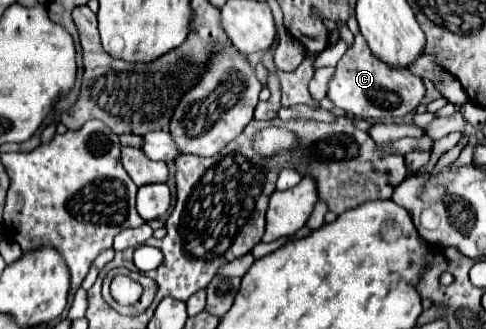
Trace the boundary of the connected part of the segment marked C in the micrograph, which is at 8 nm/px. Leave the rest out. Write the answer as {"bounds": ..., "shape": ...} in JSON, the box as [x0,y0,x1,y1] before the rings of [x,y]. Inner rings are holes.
{"bounds":[329,35,425,119],"shape":[[[363,35],[355,37],[355,43],[337,63],[337,71],[329,81],[329,99],[335,107],[343,109],[349,115],[361,119],[385,119],[385,117],[405,117],[421,103],[425,95],[425,85],[419,77],[415,77],[409,69],[395,71],[387,69],[375,57],[371,57],[371,49],[367,47]]]}

